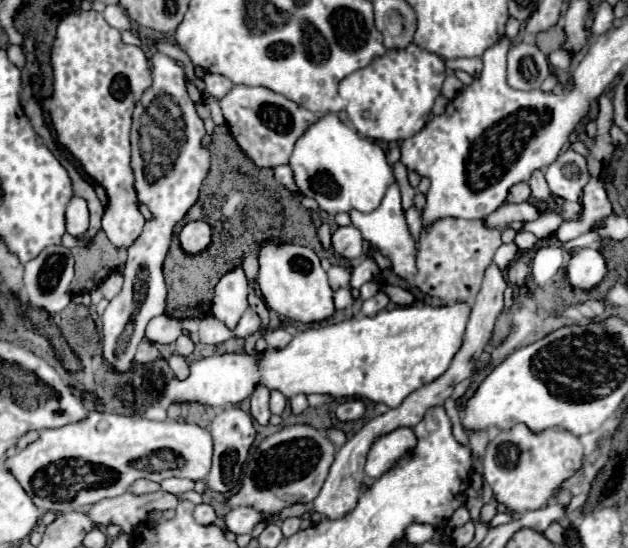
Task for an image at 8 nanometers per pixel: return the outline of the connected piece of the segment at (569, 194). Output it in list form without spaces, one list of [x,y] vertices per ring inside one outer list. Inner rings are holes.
[[[563,150],[557,160],[545,170],[545,180],[553,194],[565,200],[579,200],[583,186],[589,180],[587,162],[581,154],[573,150]]]

